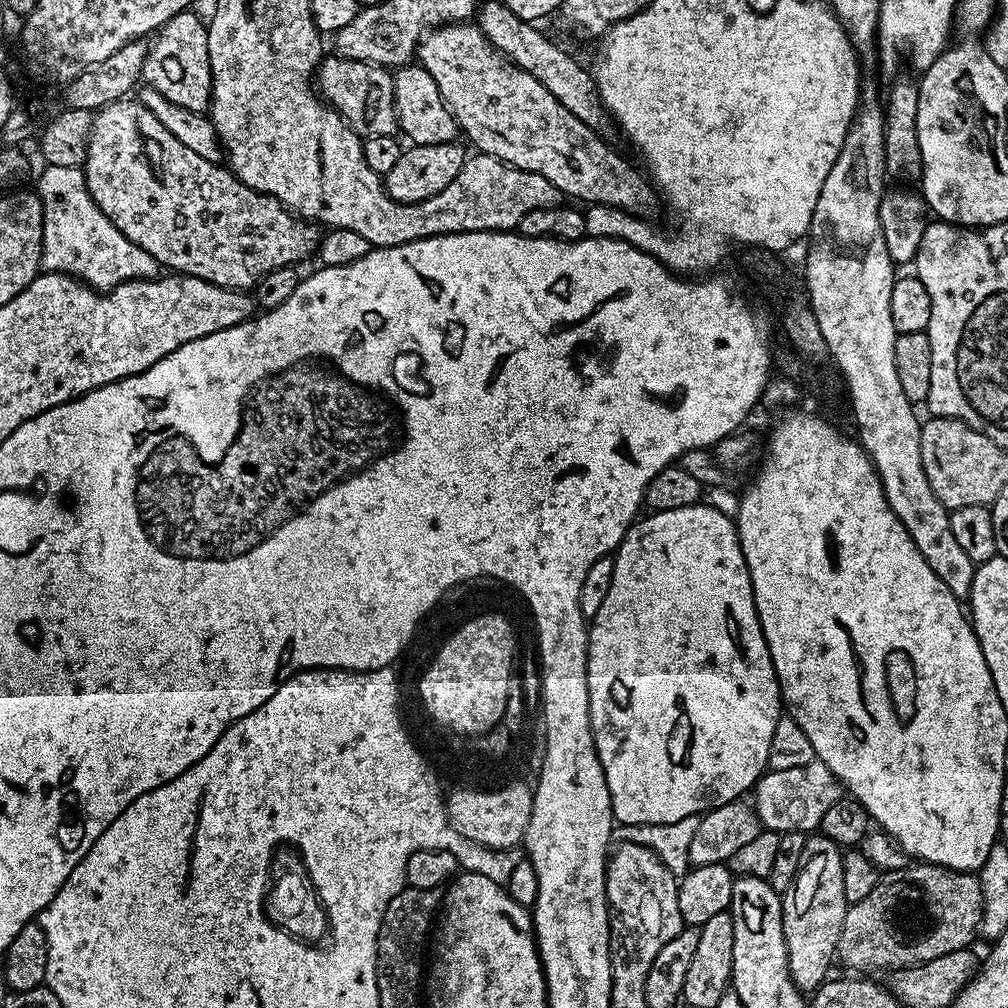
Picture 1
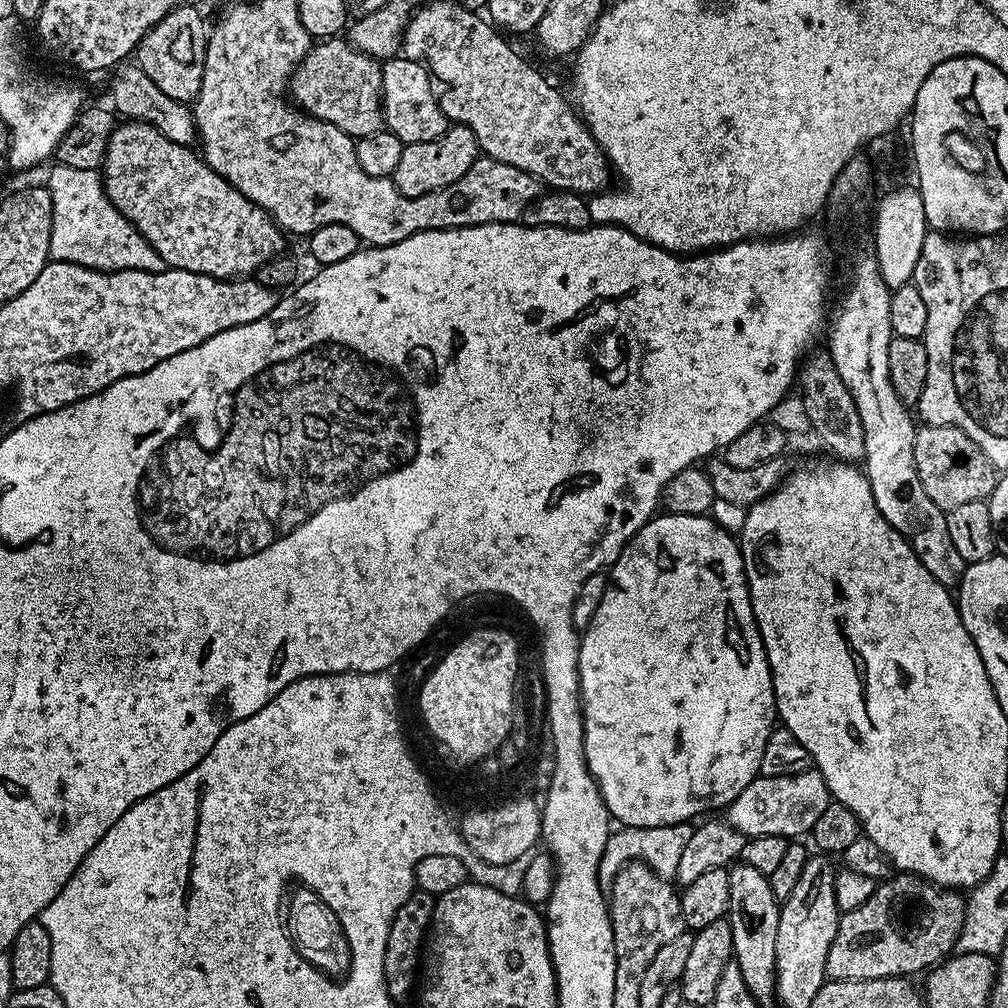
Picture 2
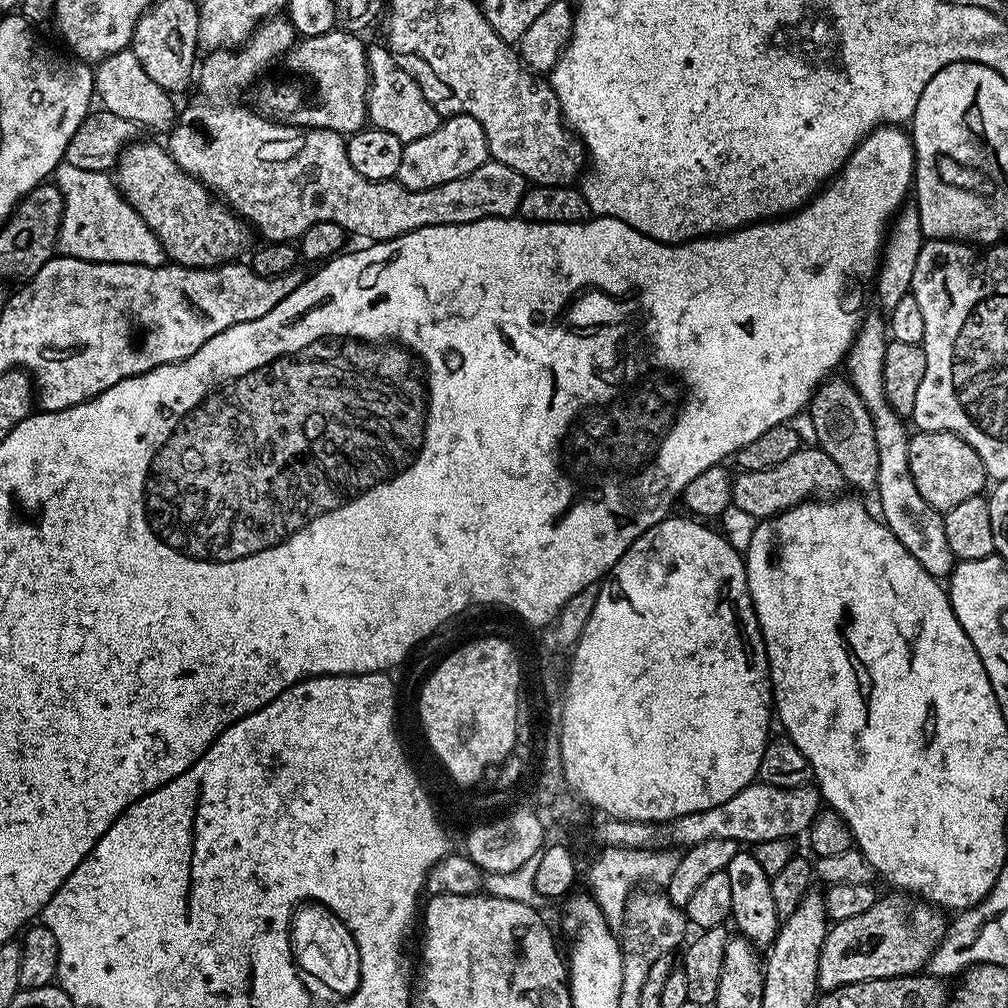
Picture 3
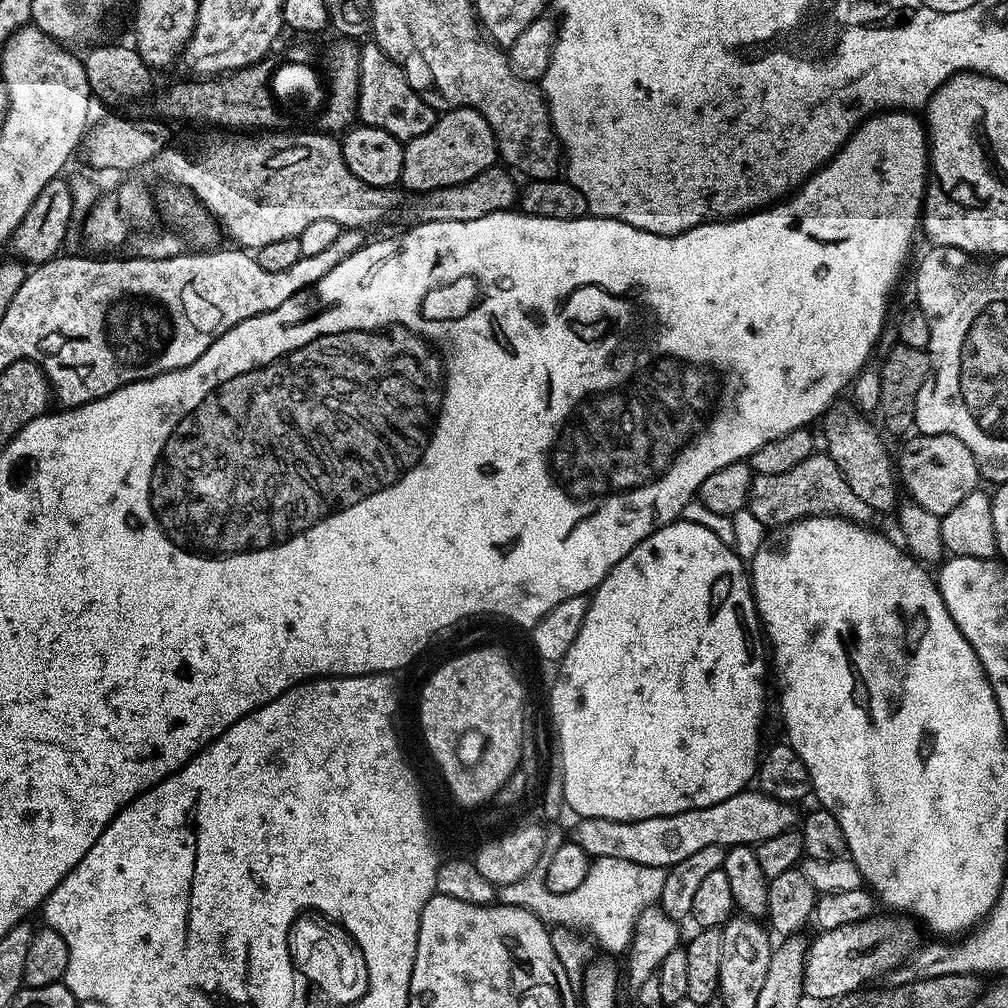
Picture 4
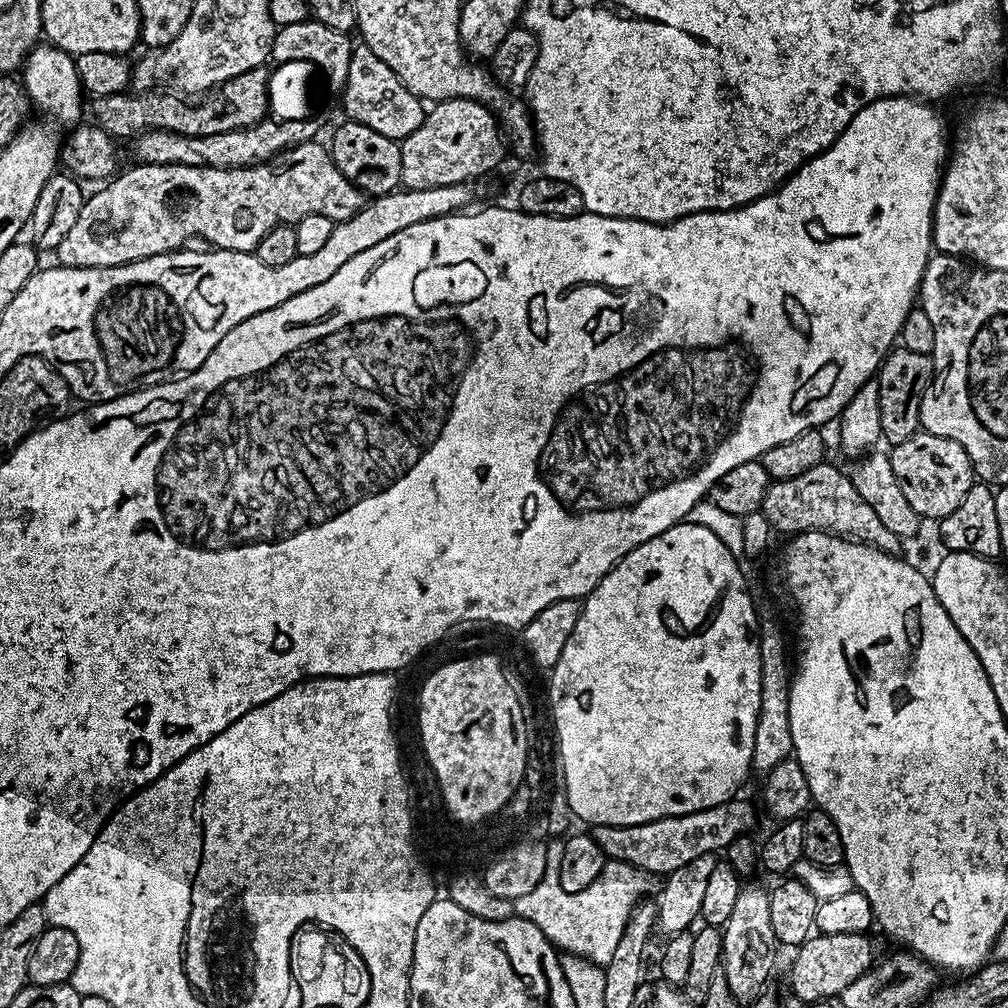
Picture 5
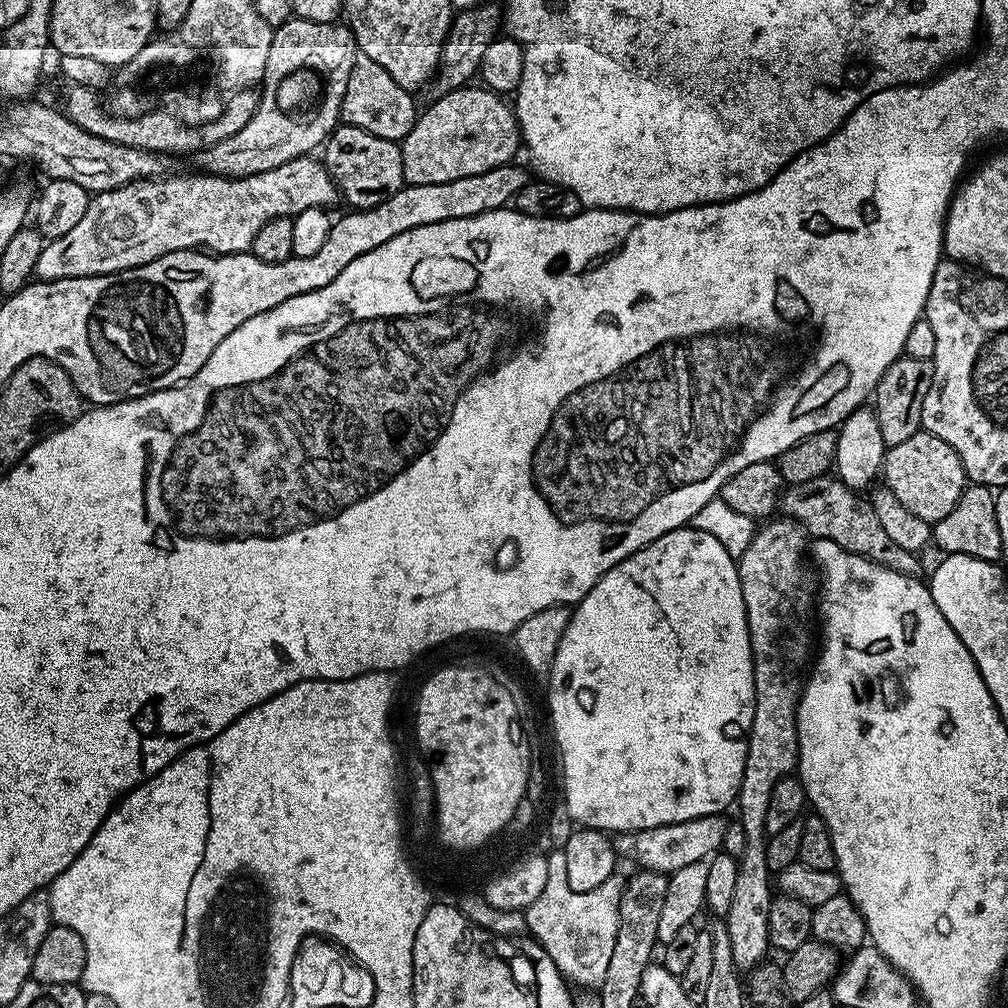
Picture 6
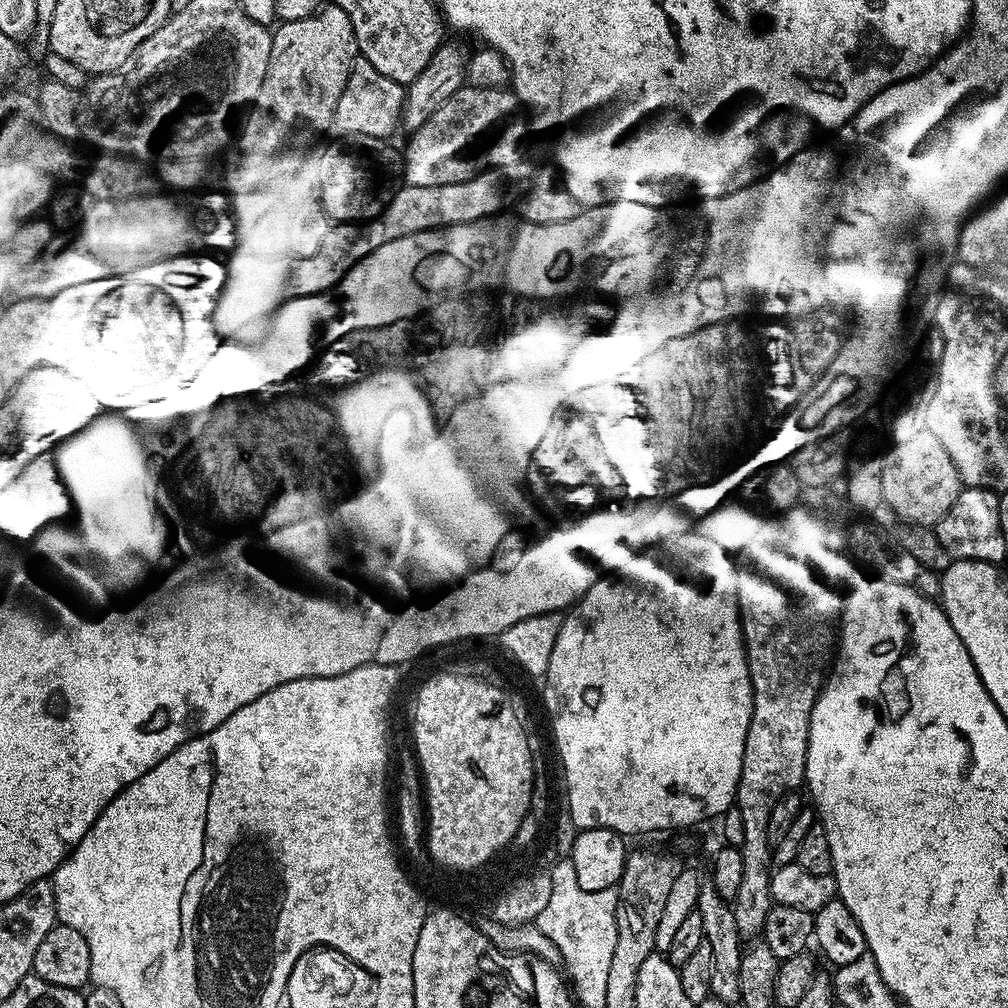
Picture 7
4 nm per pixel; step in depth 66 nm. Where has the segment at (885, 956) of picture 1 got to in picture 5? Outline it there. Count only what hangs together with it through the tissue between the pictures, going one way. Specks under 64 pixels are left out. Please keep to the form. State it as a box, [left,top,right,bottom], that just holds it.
[788,932,874,1005]

